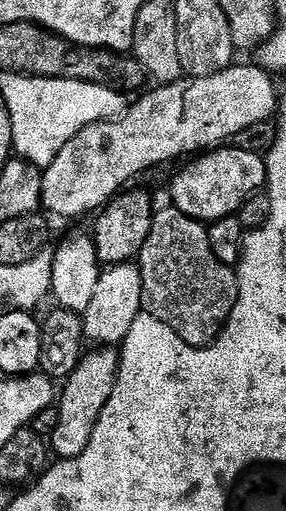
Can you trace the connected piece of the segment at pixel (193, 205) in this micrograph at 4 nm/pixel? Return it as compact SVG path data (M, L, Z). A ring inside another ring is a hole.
M219 147L211 149L186 165L174 177L174 182L170 185L170 197L173 208L179 209L184 215L192 219L209 223L219 221L225 217L232 217L241 214L242 208L257 195L258 192L267 188L266 184L266 162L263 154L253 153L250 149L230 149L234 147Z

